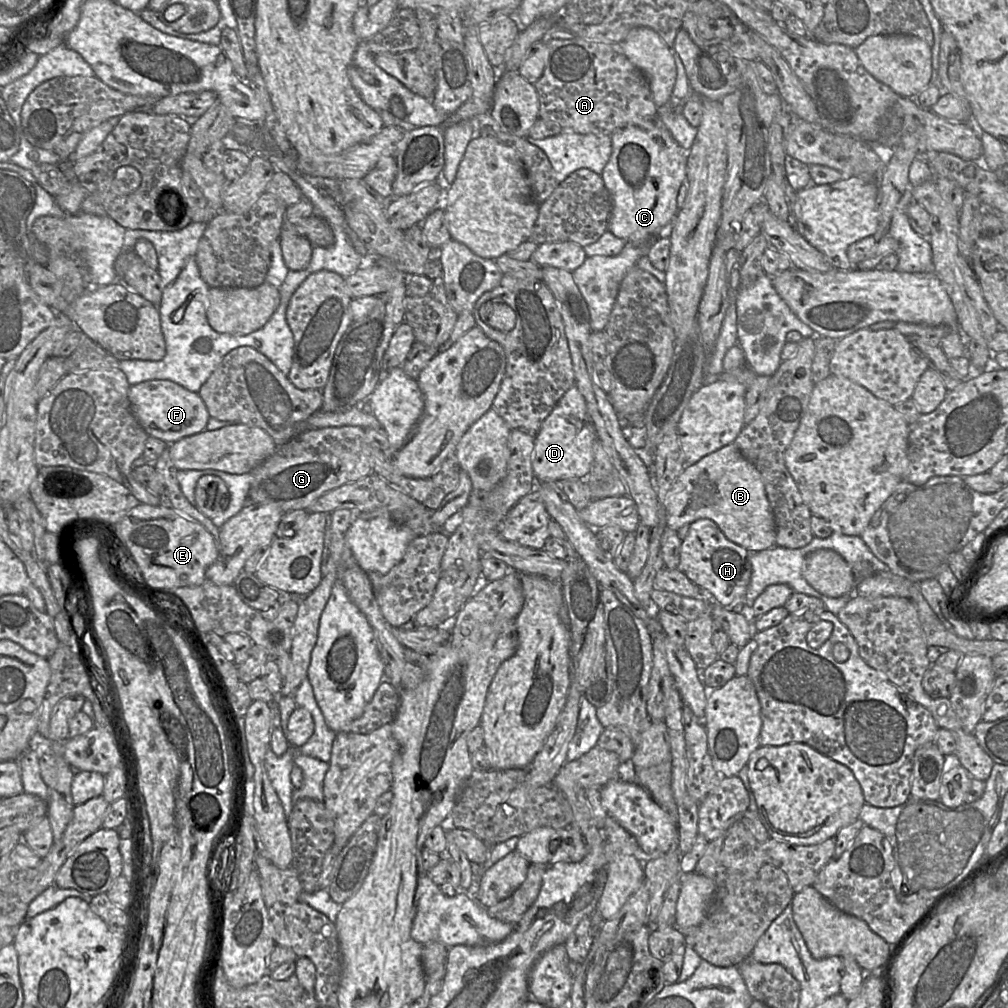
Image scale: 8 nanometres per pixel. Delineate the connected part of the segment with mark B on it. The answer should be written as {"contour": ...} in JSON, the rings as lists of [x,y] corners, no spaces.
{"contour":[[[733,442],[688,466],[665,496],[667,529],[678,531],[699,519],[710,519],[733,543],[748,551],[776,544],[776,524],[764,482],[757,468],[746,460]]]}

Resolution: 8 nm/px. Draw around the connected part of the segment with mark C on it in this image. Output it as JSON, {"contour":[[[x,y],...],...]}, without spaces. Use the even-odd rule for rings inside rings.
{"contour":[[[657,113],[657,125],[652,129],[643,129],[637,126],[628,126],[622,129],[615,131],[612,134],[612,154],[611,157],[604,167],[602,173],[600,174],[604,185],[611,197],[612,209],[608,221],[607,231],[611,232],[618,238],[624,239],[627,243],[631,244],[642,244],[649,242],[653,238],[657,237],[667,237],[671,230],[671,225],[673,219],[677,213],[677,196],[679,189],[683,182],[686,180],[686,167],[688,160],[689,149],[682,147],[671,135],[669,130],[661,124],[658,119]]]}

